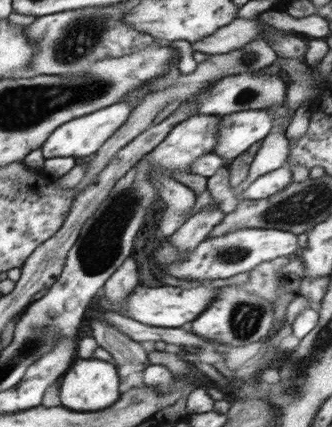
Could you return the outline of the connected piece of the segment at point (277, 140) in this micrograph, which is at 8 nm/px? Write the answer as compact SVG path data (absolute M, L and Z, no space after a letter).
M284 101L270 104L264 107L264 112L272 114L272 129L268 135L262 139L256 155L249 164L248 175L246 179L233 189L233 193L239 197L240 191L250 186L250 183L260 177L260 175L273 171L276 168L282 168L288 165L288 139L285 138L285 130L290 123L290 115L294 114L294 109L286 109Z

